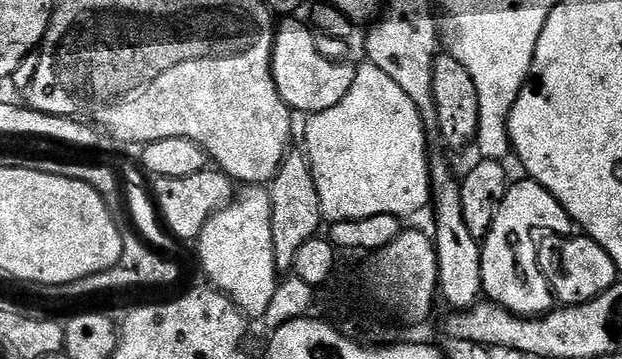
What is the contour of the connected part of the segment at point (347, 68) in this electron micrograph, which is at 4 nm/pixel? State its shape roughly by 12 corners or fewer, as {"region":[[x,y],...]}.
{"region":[[299,18],[278,21],[271,73],[288,108],[349,94],[356,65],[325,58]]}

